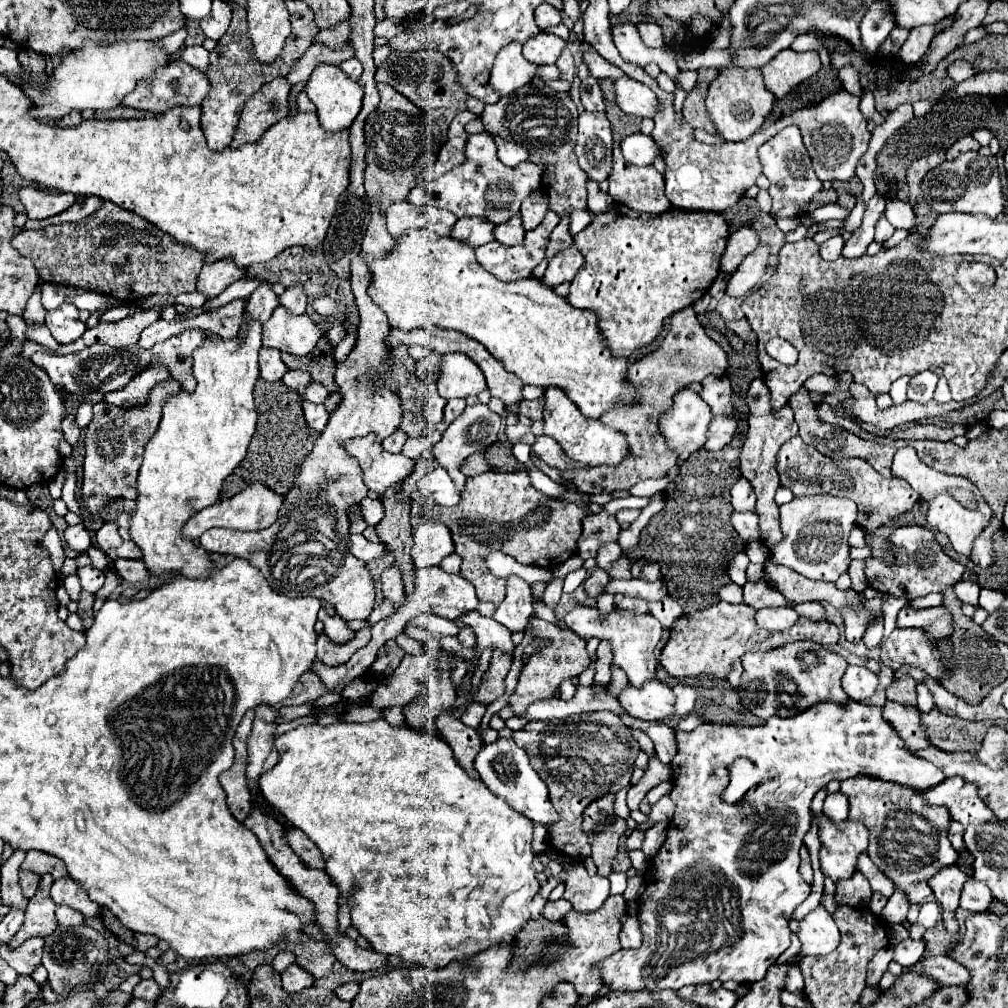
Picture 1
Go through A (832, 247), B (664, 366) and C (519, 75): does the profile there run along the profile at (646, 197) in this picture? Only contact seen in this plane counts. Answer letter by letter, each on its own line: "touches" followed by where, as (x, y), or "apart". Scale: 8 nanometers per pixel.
A: apart
B: apart
C: apart

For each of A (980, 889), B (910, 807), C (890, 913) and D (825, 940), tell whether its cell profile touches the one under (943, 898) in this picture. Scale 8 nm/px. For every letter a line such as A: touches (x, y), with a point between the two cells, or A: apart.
A: touches (961, 889)
B: touches (933, 874)
C: apart
D: apart

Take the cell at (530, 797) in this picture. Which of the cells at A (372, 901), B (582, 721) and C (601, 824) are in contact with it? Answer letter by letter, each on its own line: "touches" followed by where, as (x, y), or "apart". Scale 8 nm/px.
A: touches (506, 800)
B: touches (539, 778)
C: apart

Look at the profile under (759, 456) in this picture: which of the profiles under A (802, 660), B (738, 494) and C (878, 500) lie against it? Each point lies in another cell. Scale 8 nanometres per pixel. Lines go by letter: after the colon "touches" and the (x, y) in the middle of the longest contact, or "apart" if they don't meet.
A: apart
B: touches (753, 489)
C: touches (777, 459)

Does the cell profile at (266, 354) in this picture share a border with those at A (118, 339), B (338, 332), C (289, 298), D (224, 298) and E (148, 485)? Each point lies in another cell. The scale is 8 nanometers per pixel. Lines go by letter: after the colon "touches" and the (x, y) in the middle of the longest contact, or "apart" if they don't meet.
A: apart
B: apart
C: apart
D: apart
E: touches (258, 362)

